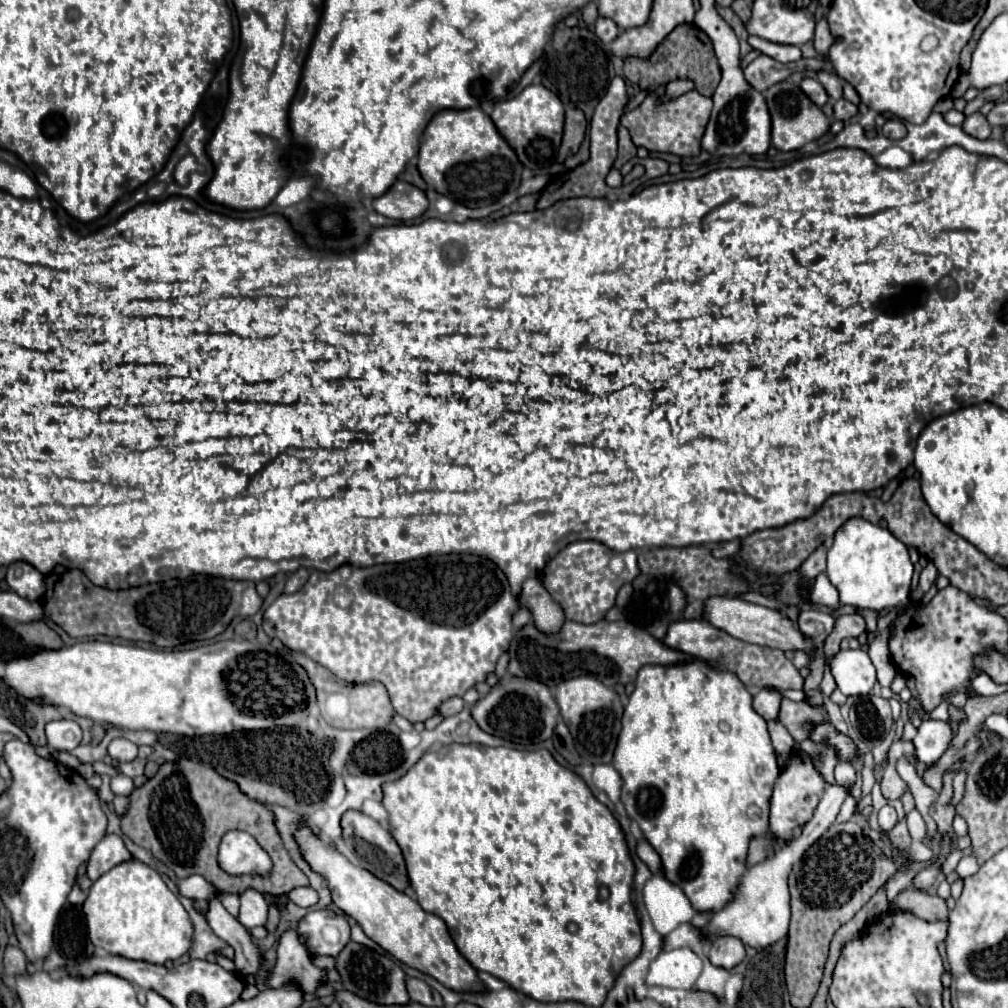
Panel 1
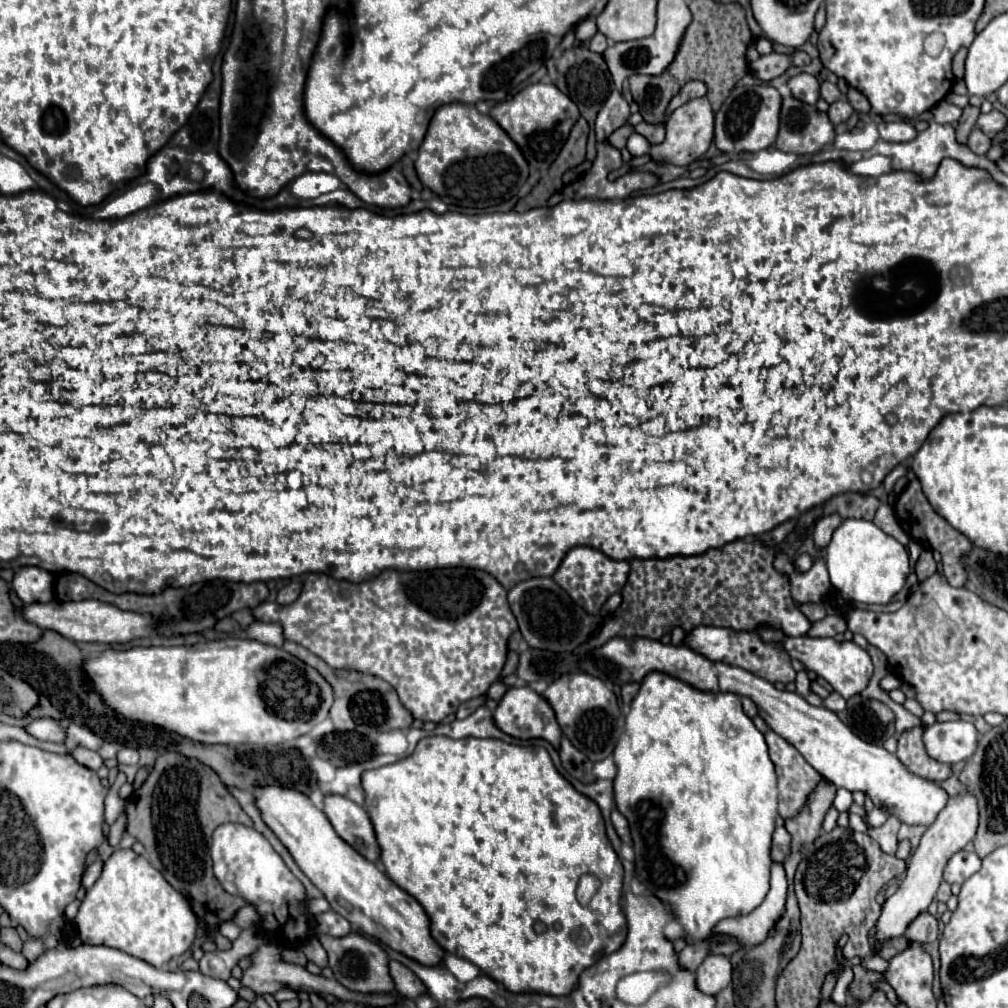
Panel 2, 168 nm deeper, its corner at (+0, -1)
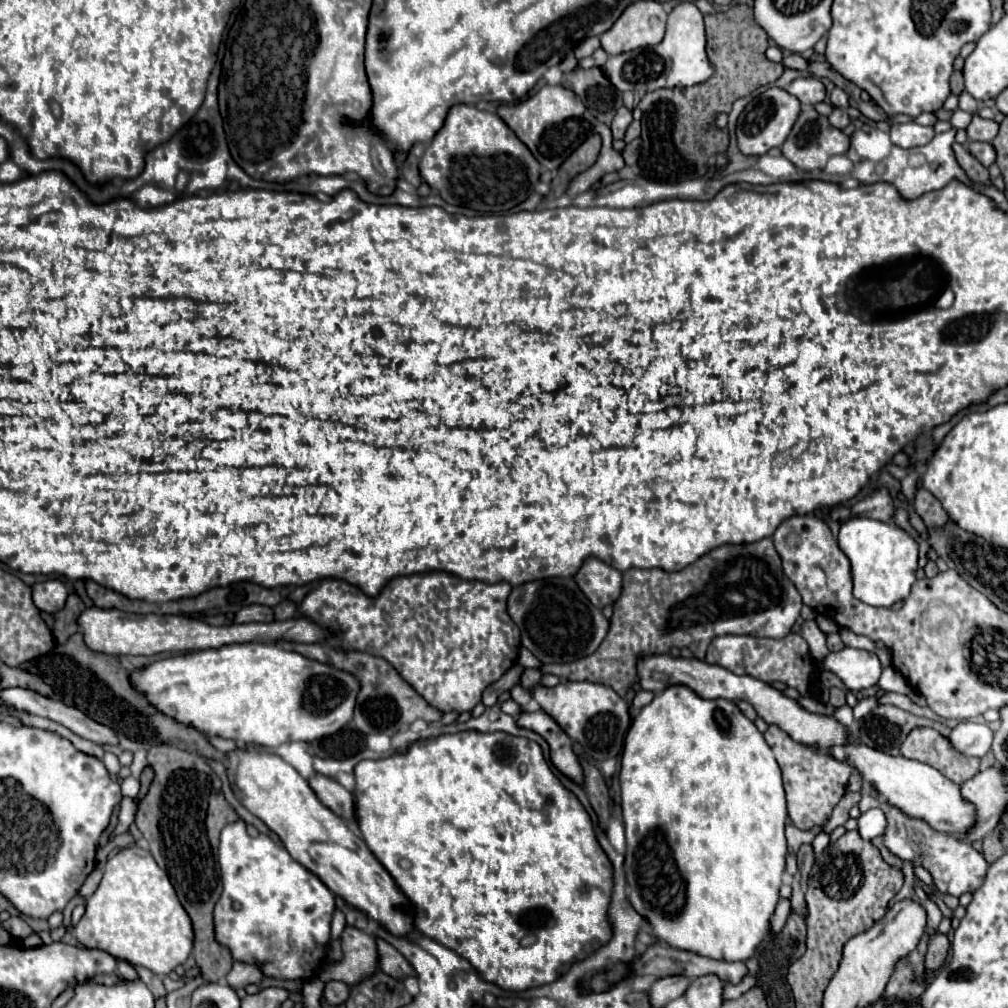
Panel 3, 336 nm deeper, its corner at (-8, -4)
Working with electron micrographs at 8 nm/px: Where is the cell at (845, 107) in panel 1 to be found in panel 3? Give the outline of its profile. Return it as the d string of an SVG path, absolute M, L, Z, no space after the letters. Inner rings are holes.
M833 109L833 113L829 115L829 123L835 127L835 129L845 129L849 125L849 117L845 113L845 109Z

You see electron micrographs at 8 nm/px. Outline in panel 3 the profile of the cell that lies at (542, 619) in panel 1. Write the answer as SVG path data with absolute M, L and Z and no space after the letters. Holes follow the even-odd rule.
M573 577L529 581L513 587L507 601L507 613L521 631L523 647L527 647L541 663L571 663L587 657L597 651L609 629L609 621L581 593Z

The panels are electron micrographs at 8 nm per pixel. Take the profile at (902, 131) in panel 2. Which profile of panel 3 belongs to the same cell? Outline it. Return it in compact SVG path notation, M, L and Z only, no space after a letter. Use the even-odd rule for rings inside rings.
M895 123L891 125L891 141L897 147L911 149L927 145L935 137L933 127L923 127L919 123Z

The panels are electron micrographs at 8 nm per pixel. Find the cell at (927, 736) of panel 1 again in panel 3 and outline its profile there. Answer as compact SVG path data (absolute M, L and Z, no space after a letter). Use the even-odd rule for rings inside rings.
M959 723L949 735L953 747L971 757L983 757L993 743L993 731L985 723Z

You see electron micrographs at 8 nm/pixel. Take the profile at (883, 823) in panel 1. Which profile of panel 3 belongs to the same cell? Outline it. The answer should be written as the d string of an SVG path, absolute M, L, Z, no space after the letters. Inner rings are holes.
M869 809L867 813L863 813L857 819L857 831L865 839L879 837L885 831L885 825L887 825L887 821L885 821L885 813L881 809Z

